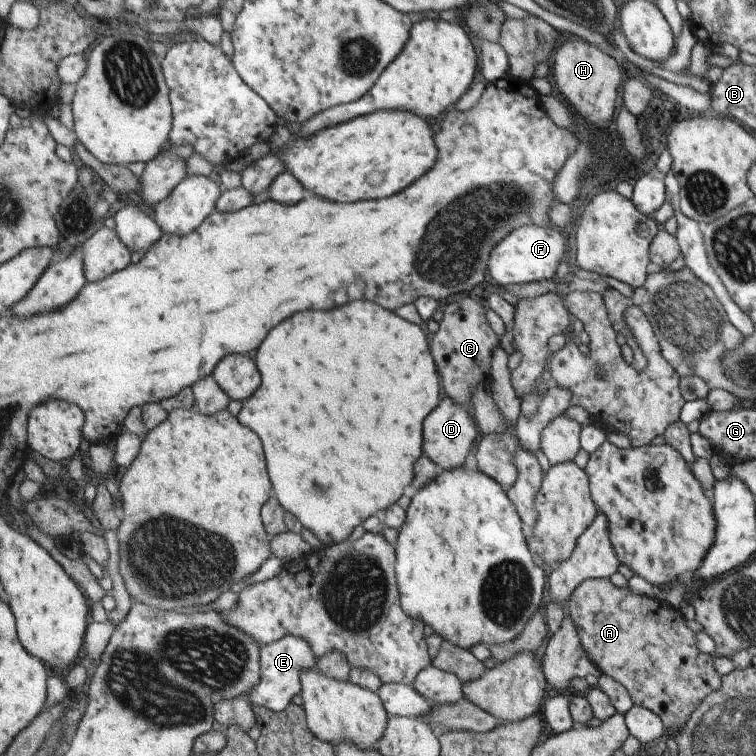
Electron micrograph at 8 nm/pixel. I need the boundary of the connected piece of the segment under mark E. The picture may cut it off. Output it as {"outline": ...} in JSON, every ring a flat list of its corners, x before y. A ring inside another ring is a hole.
{"outline":[[287,635,277,642,262,645,261,682,246,694,245,698,253,704,261,704,275,712,283,712,292,704,291,700,302,692,301,676,305,674,305,670,315,668,317,661,309,642,297,636]]}

